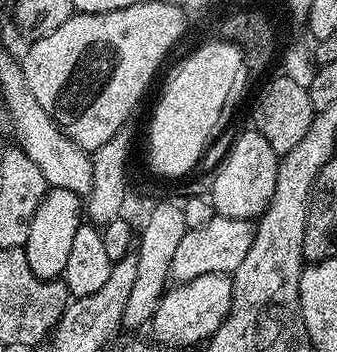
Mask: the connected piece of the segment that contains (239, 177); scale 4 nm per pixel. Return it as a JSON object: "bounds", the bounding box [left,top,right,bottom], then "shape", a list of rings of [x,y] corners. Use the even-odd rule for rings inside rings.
{"bounds":[208,129,279,220],"shape":[[[253,129],[234,135],[229,151],[213,172],[214,184],[210,187],[208,199],[213,210],[228,218],[257,220],[268,209],[272,201],[272,193],[276,193],[276,173],[279,156]]]}

